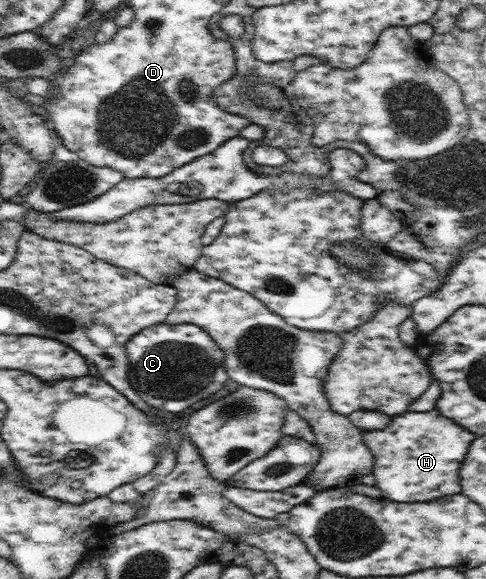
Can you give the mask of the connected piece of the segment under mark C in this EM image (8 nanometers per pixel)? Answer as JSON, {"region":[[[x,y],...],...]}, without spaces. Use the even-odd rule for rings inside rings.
{"region":[[[154,324],[134,334],[125,346],[131,386],[157,410],[190,410],[191,404],[219,392],[229,380],[224,366],[224,350],[208,332],[195,324]]]}

